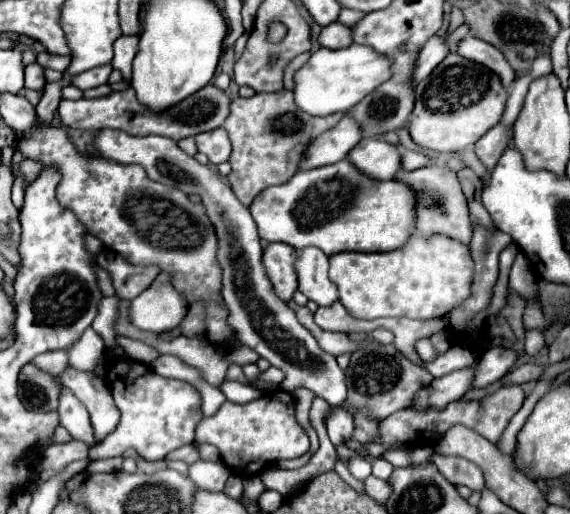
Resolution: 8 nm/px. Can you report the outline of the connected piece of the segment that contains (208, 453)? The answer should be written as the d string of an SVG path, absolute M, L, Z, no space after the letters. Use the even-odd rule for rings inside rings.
M193 442L194 447L200 451L200 458L202 460L208 461L218 461L220 460L220 454L216 447L210 444L198 444L197 442Z

